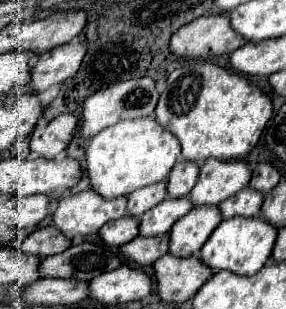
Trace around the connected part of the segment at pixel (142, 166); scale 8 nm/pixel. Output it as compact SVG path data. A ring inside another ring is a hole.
M154 118L124 120L96 134L86 148L86 174L92 190L106 200L128 196L132 190L162 182L180 156L178 140Z

